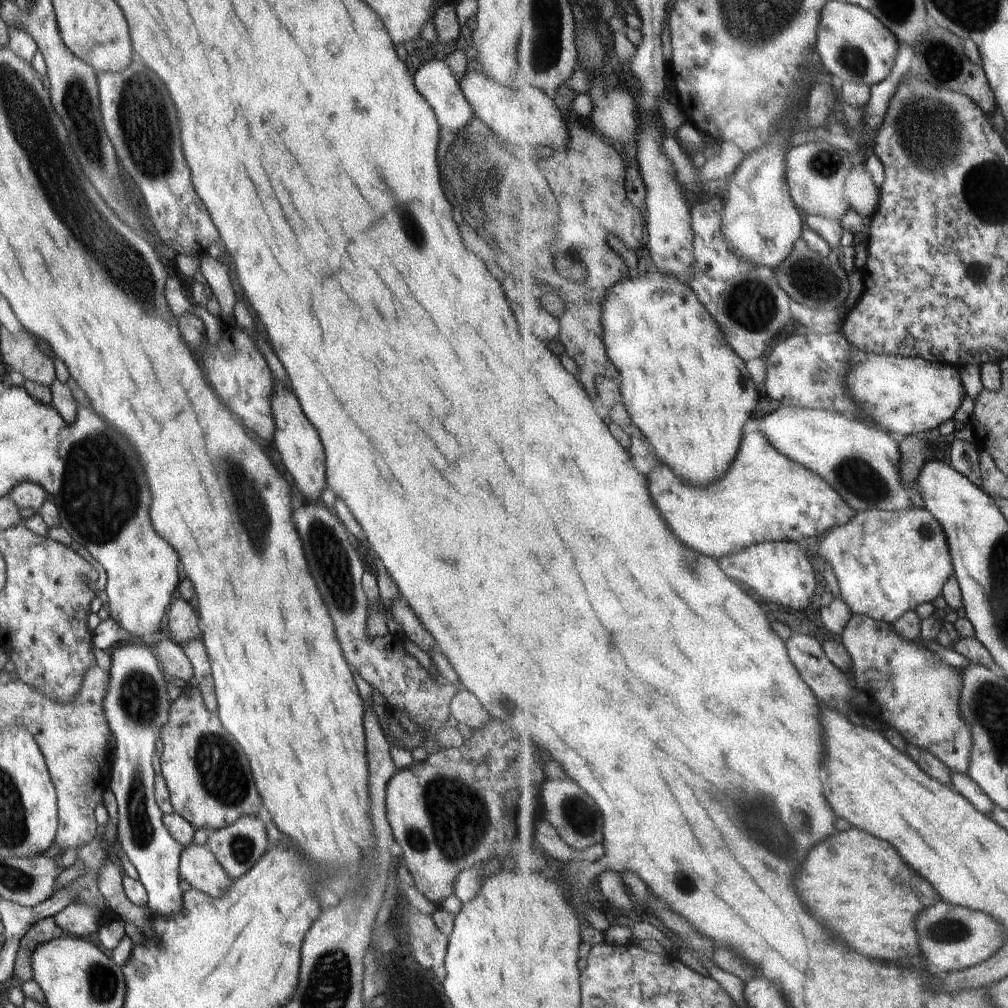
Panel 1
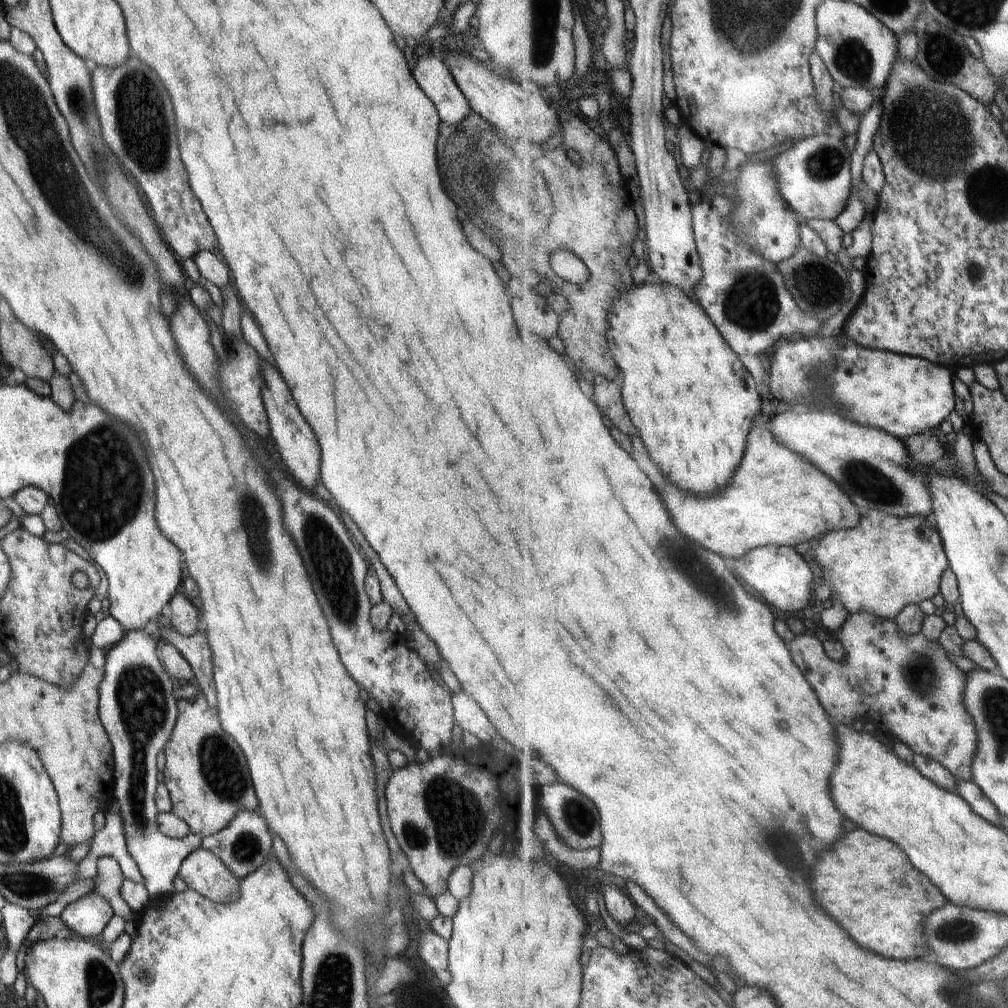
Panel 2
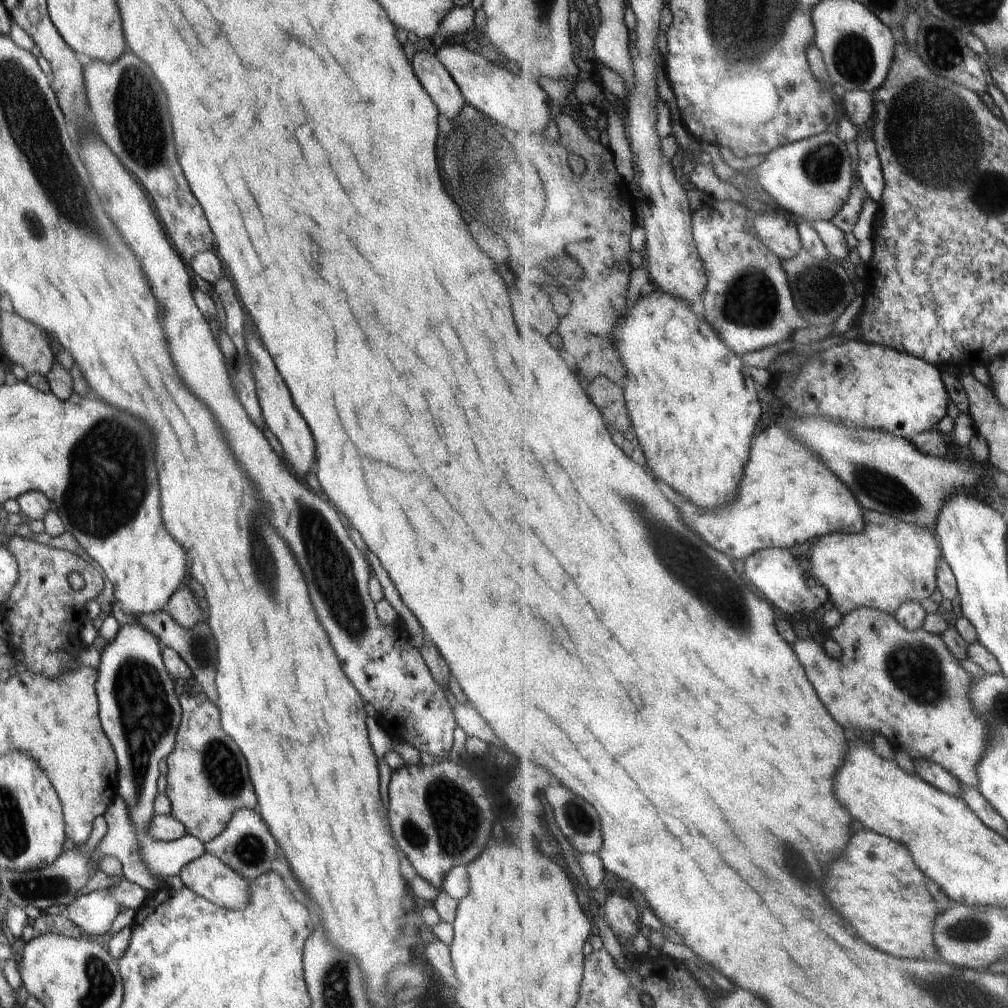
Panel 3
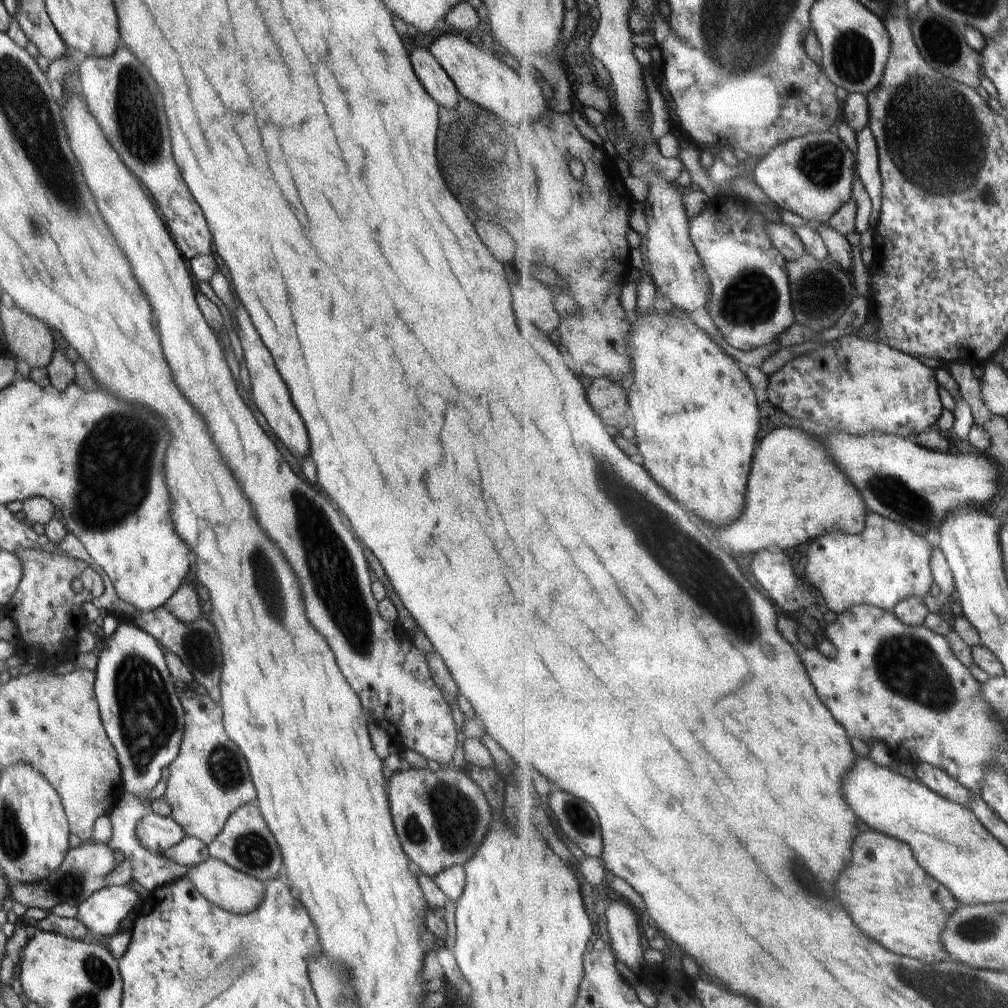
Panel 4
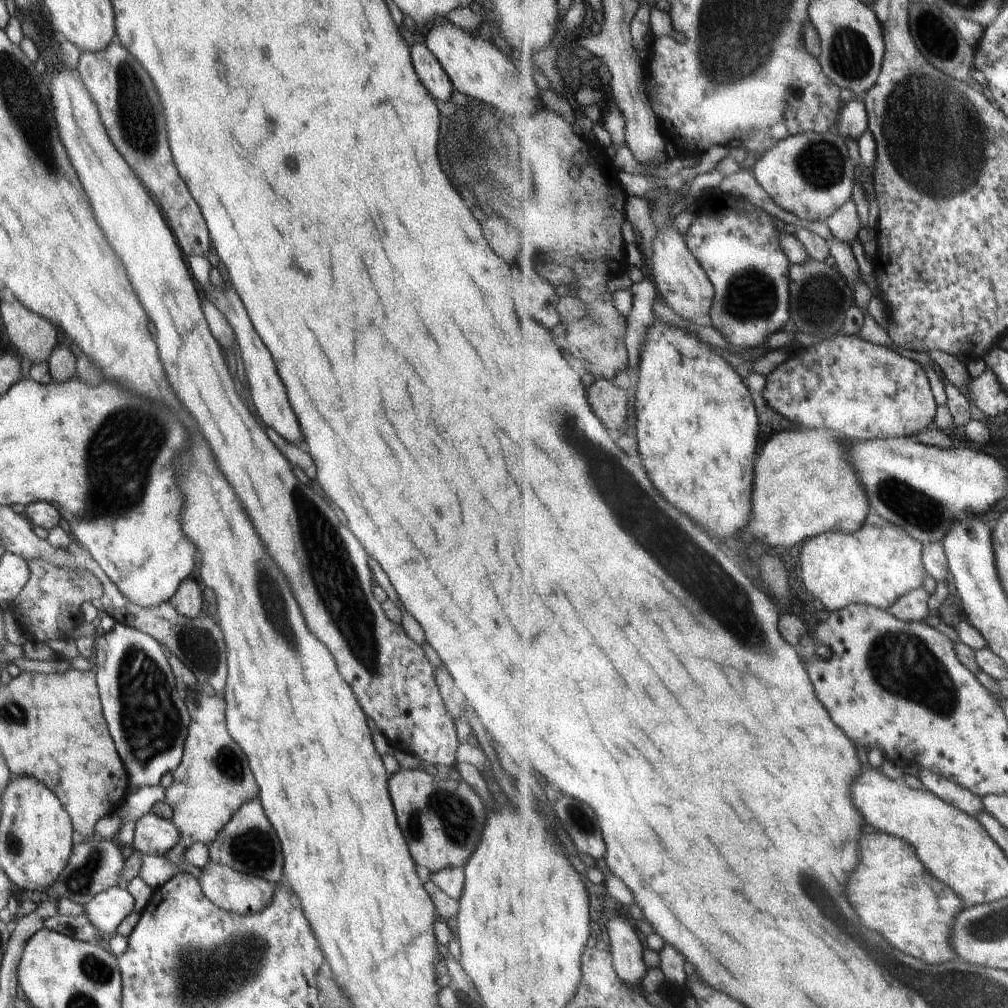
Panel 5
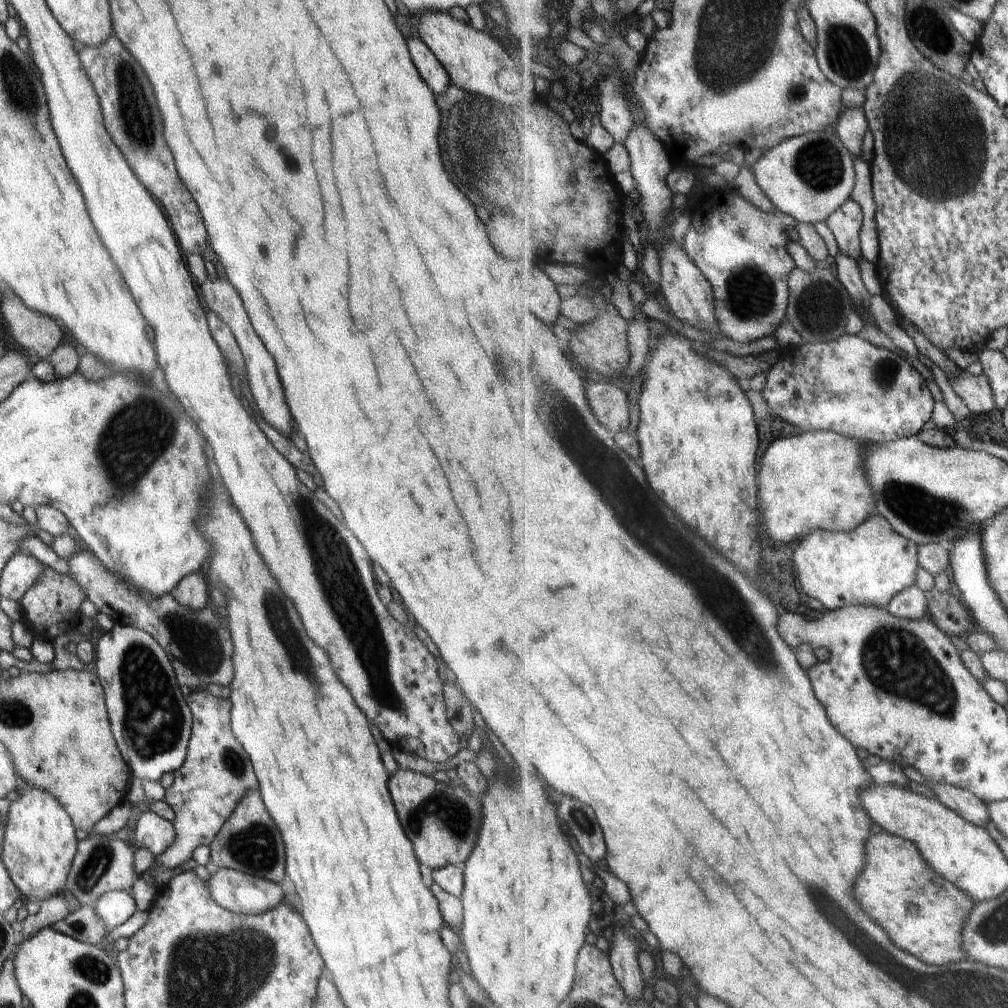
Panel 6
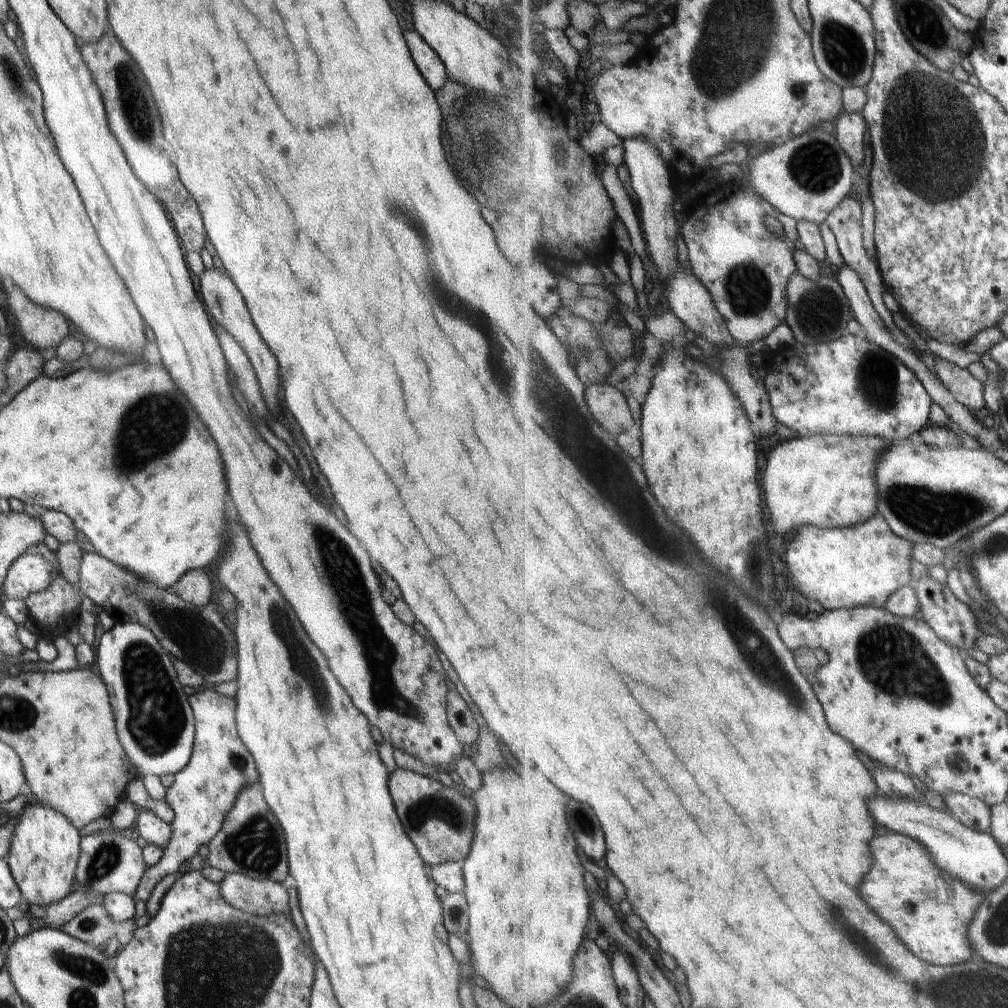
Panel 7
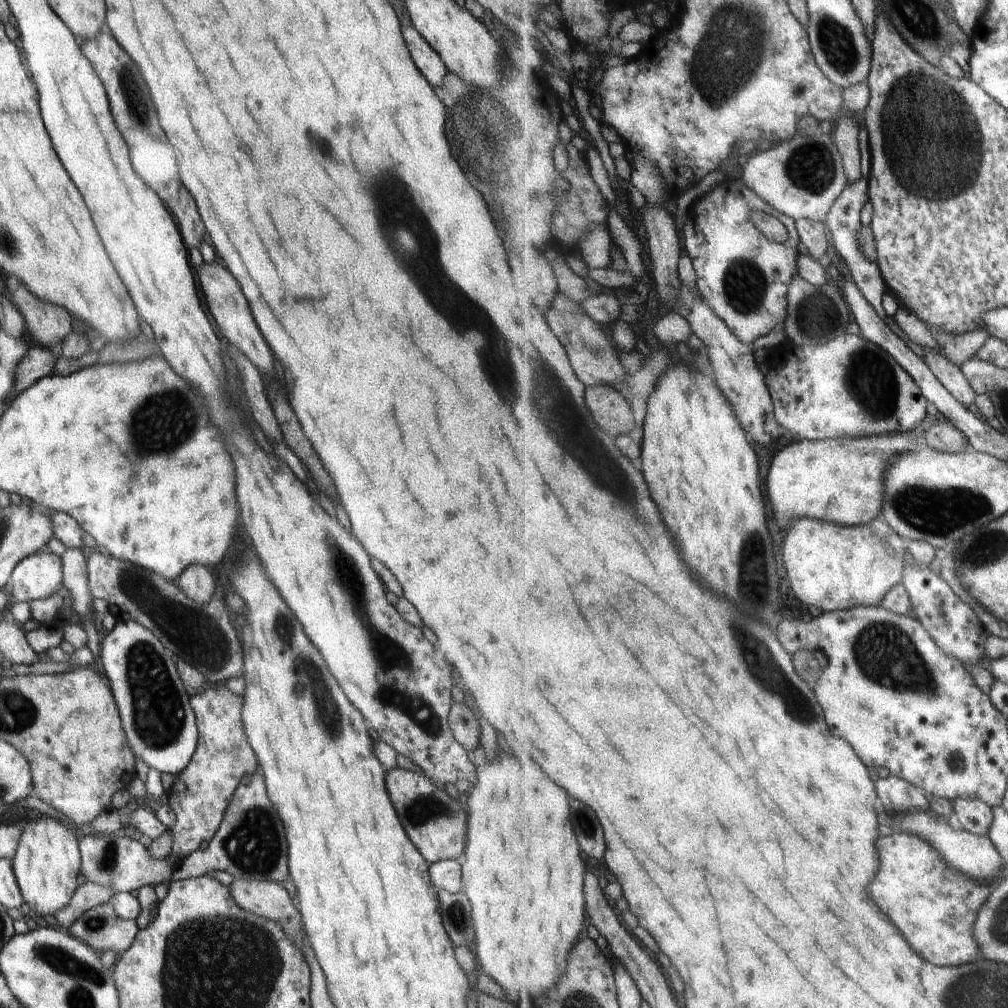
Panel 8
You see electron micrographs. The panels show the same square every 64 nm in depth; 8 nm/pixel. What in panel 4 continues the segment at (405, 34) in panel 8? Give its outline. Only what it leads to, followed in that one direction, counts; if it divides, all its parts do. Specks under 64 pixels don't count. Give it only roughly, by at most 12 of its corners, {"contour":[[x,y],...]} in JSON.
{"contour":[[424,47],[410,52],[412,68],[440,108],[460,96],[453,80]]}

